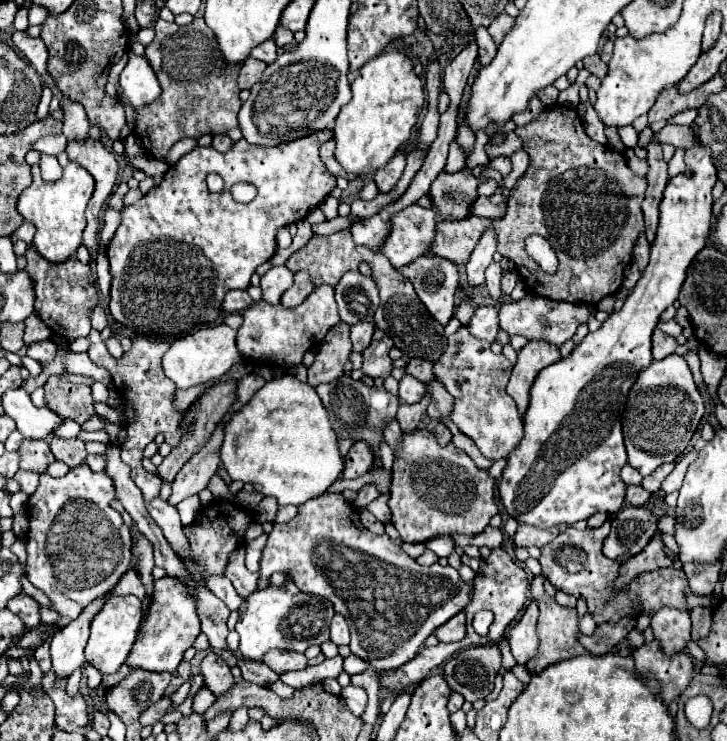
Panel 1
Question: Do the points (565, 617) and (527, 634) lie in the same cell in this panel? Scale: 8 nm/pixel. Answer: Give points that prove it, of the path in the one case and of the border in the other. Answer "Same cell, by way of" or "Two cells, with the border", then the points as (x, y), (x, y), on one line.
Two cells, with the border (526, 665), (532, 658), (537, 656), (540, 645), (537, 629), (539, 618), (538, 603), (534, 599), (530, 599)

